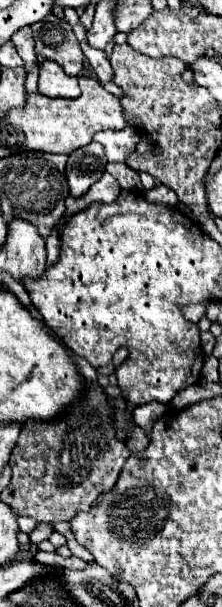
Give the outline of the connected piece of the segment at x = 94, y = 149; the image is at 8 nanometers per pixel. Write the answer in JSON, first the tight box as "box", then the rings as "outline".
{"box":[66,141,108,197],"outline":[[[96,141],[72,151],[68,155],[68,163],[66,163],[70,195],[72,197],[84,195],[84,191],[88,191],[88,187],[92,183],[96,183],[96,179],[100,179],[100,175],[106,169],[106,163],[108,163],[108,159],[104,155],[104,149]]]}

